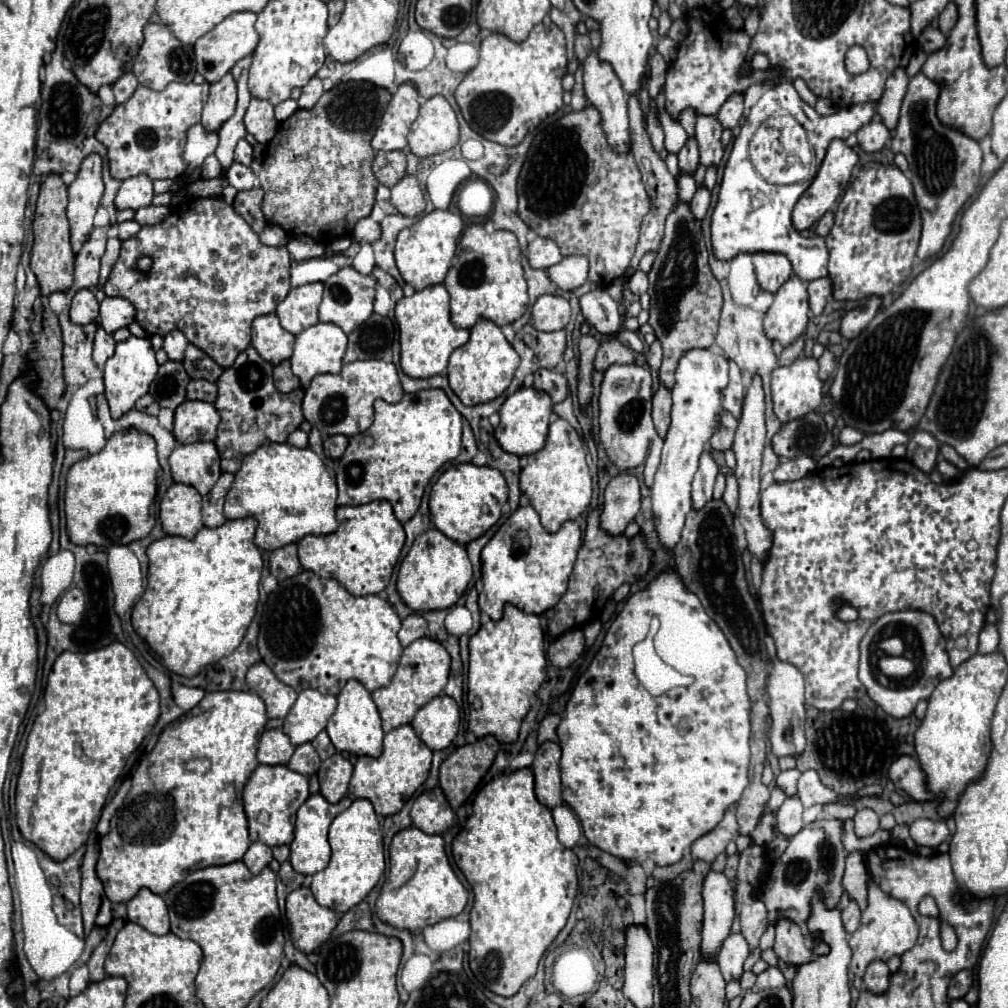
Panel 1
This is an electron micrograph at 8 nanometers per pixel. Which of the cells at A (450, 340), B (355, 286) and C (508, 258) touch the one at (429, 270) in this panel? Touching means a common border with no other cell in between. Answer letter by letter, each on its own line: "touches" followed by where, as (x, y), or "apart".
A: touches (429, 285)
B: apart
C: touches (446, 275)

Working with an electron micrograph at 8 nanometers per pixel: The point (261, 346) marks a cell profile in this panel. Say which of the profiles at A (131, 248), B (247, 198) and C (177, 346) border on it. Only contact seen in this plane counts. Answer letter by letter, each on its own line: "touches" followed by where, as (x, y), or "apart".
A: touches (252, 322)
B: apart
C: apart

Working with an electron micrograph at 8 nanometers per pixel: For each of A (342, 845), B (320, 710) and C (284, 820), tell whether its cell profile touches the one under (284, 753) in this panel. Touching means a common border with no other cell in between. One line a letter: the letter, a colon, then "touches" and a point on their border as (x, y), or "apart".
A: apart
B: touches (288, 737)
C: touches (272, 765)

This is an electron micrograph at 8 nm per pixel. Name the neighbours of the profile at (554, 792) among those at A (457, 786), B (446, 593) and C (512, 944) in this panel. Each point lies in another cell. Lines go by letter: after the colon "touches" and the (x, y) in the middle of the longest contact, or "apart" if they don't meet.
A: apart
B: apart
C: touches (534, 791)

